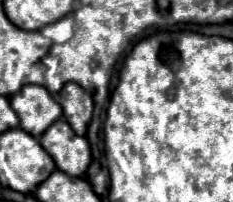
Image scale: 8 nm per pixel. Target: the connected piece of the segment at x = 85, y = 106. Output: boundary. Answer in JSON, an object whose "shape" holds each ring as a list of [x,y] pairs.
{"shape":[[[67,83],[55,95],[55,99],[63,107],[63,115],[69,121],[69,125],[73,127],[73,131],[77,131],[77,135],[85,135],[87,125],[93,115],[91,95],[83,87],[79,87],[77,83]]]}

